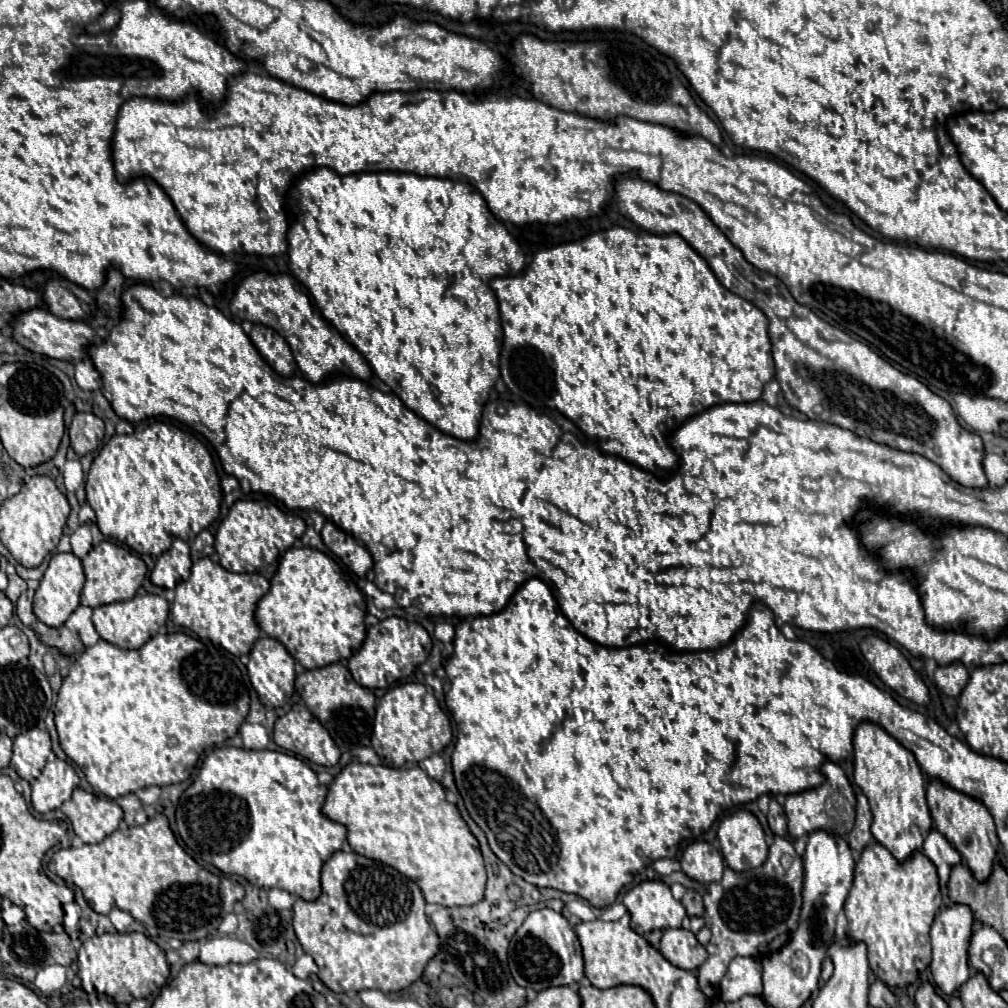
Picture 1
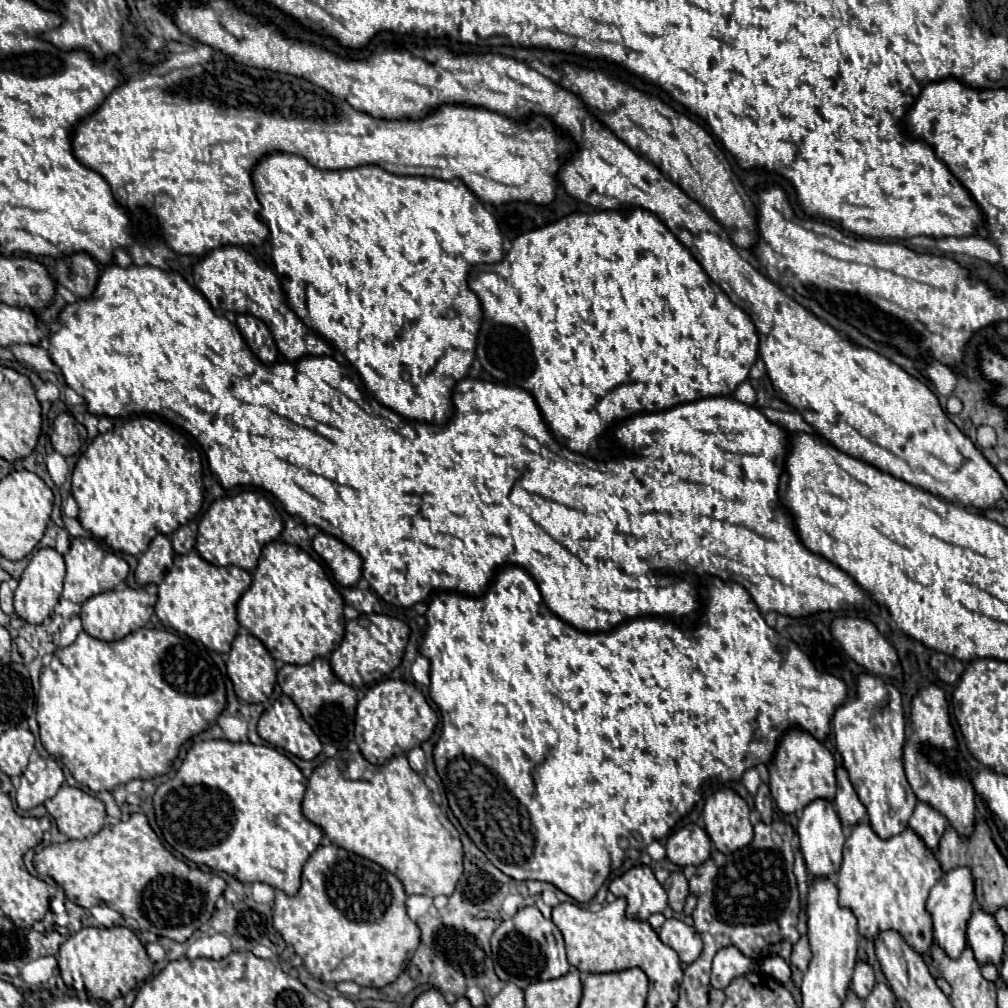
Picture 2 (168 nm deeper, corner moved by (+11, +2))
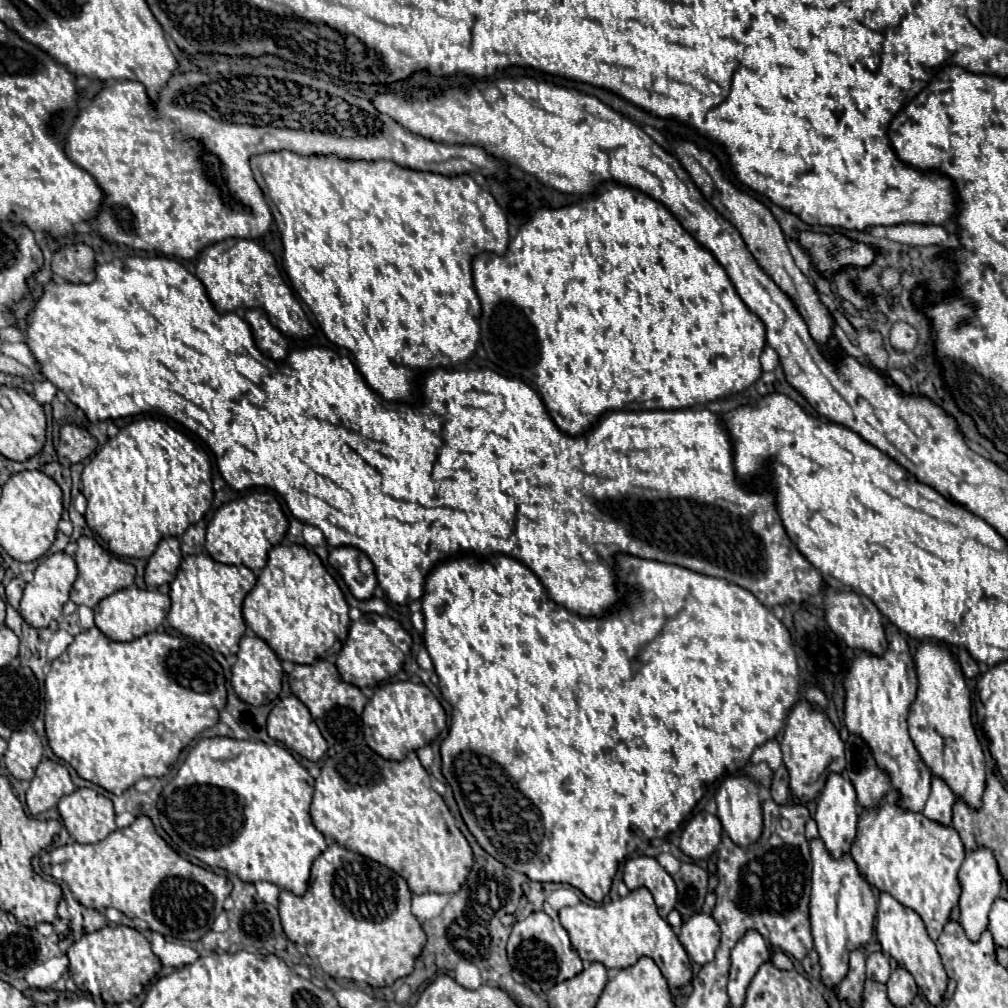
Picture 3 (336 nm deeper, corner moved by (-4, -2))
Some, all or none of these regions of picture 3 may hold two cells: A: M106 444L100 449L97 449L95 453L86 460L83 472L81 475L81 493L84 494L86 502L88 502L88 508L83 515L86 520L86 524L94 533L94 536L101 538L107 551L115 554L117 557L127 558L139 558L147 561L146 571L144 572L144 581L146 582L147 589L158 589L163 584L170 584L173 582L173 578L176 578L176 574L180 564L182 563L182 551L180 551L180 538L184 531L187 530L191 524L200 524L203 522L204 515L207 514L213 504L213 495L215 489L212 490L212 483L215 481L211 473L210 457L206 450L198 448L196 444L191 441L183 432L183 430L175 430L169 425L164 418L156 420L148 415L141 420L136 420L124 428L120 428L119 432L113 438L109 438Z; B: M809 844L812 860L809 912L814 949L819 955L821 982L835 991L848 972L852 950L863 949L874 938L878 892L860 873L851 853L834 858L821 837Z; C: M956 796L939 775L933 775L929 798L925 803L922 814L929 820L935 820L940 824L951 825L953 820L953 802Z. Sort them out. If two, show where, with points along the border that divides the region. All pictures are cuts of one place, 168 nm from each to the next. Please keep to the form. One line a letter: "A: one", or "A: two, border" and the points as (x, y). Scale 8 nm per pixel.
A: two, border (179, 539), (171, 535), (164, 537), (147, 560)
B: one
C: one

